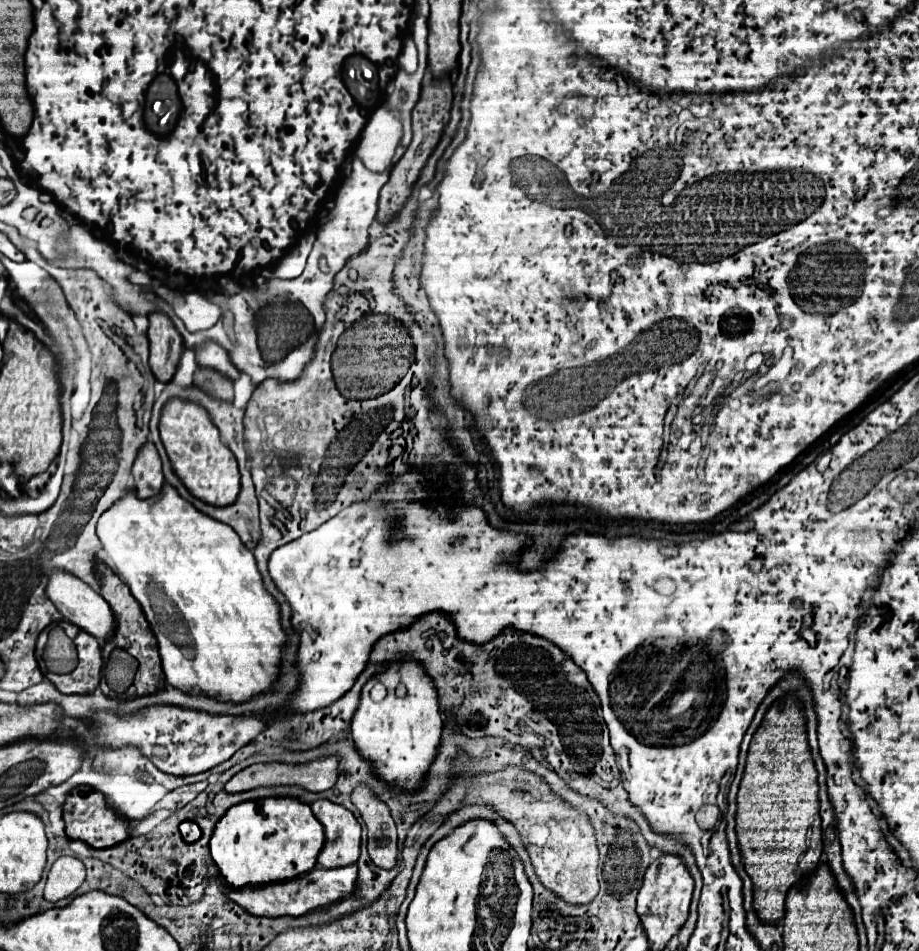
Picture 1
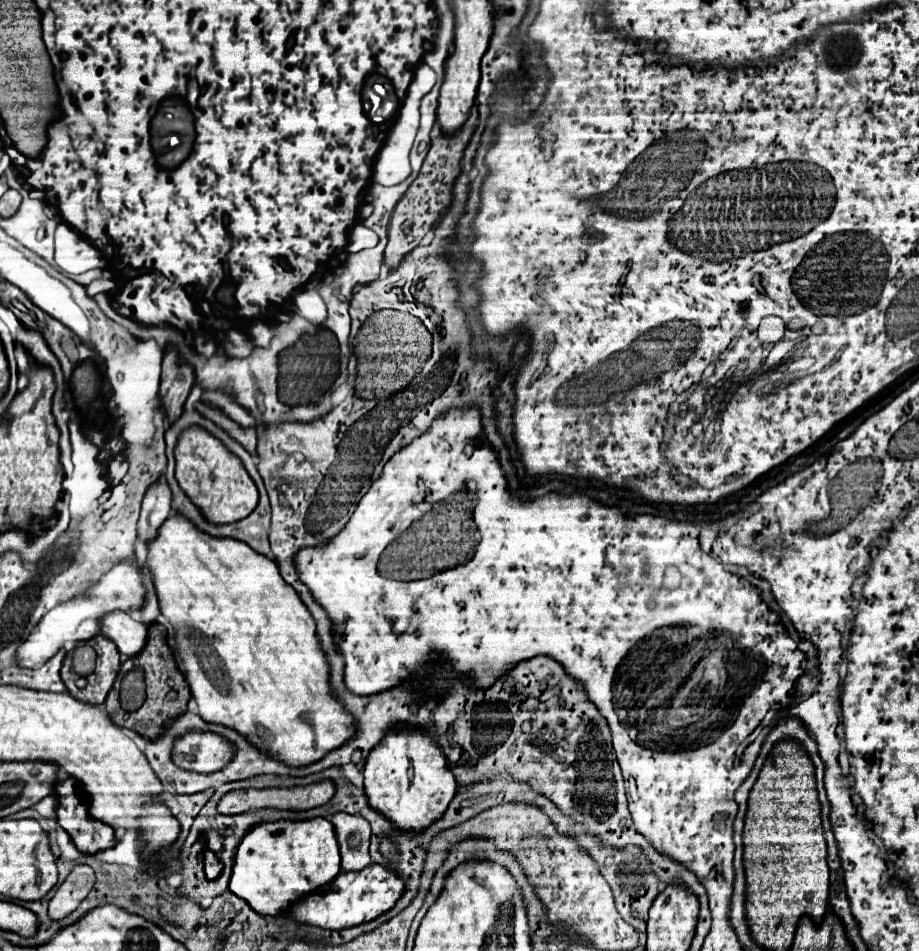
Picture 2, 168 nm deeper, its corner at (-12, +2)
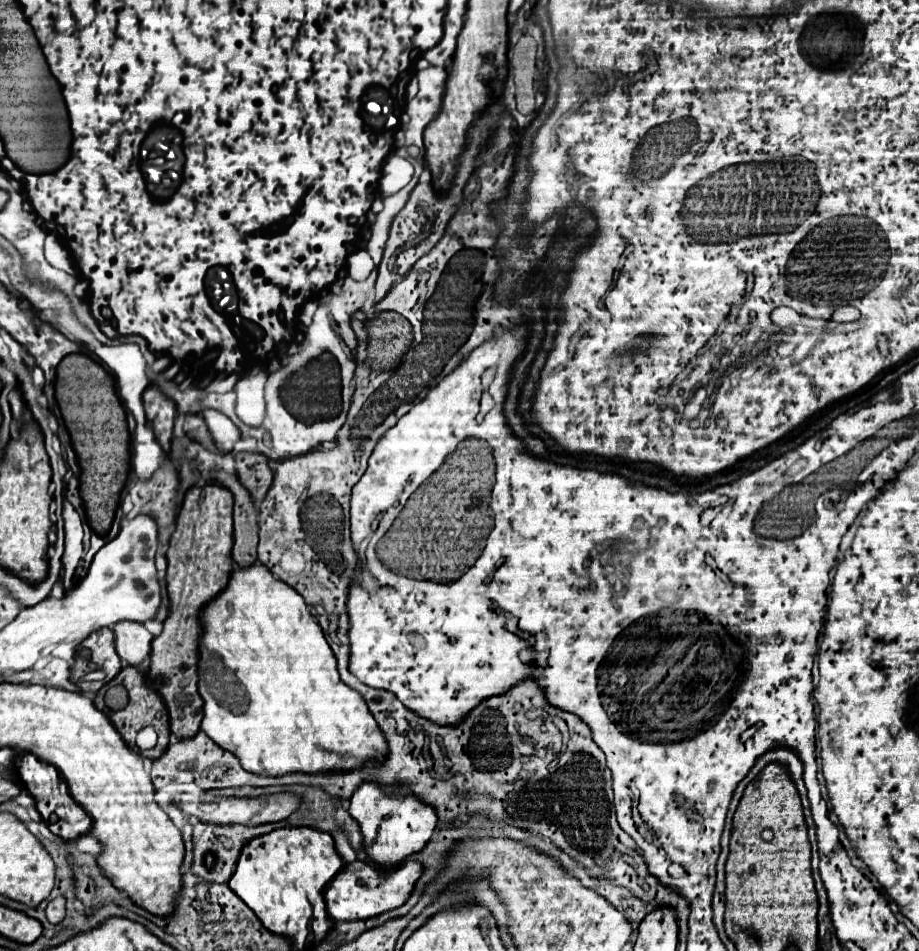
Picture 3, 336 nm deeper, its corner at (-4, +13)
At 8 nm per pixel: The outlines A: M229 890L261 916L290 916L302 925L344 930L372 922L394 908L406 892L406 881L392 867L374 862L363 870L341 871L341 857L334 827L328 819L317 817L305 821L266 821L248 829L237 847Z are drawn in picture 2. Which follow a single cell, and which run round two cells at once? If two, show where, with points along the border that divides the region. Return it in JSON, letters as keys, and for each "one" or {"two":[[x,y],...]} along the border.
{"A":{"two":[[341,871],[329,883],[297,901],[288,911],[288,915]]}}

